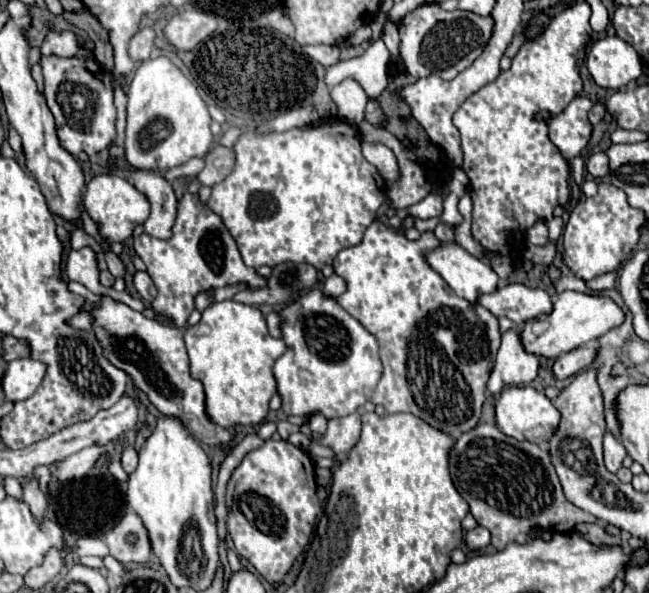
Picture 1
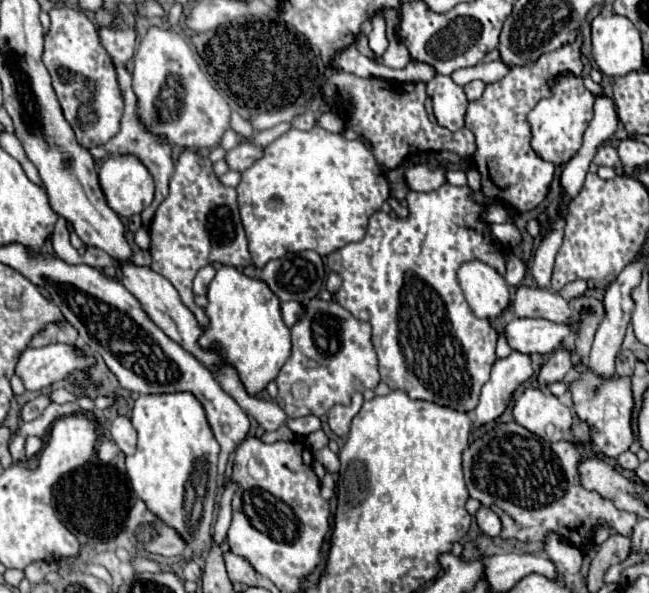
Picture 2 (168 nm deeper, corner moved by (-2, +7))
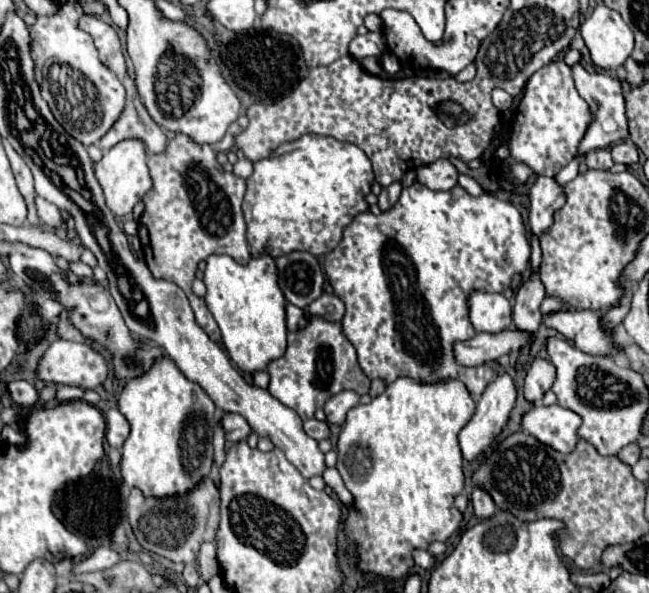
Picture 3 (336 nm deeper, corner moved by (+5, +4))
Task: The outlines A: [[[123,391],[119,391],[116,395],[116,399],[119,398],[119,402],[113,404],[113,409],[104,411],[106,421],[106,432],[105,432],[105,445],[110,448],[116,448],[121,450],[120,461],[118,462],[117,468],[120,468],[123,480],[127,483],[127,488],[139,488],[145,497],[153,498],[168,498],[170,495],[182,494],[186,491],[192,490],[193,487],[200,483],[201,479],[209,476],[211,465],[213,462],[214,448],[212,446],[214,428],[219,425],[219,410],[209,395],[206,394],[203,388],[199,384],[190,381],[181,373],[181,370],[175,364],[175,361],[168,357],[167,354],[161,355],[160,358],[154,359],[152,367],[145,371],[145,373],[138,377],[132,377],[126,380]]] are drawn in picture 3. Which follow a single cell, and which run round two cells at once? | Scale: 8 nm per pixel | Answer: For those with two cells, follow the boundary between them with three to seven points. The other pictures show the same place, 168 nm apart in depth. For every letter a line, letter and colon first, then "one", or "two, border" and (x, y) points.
A: two, border (116, 403), (118, 410), (129, 425), (129, 431), (121, 449)

